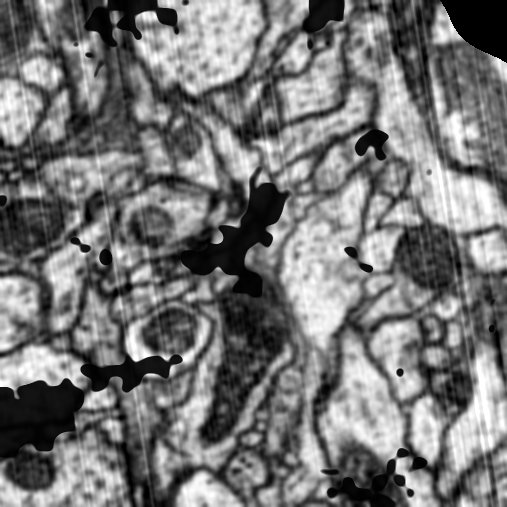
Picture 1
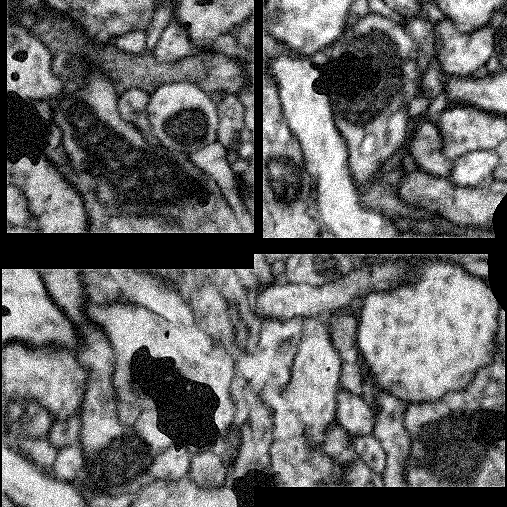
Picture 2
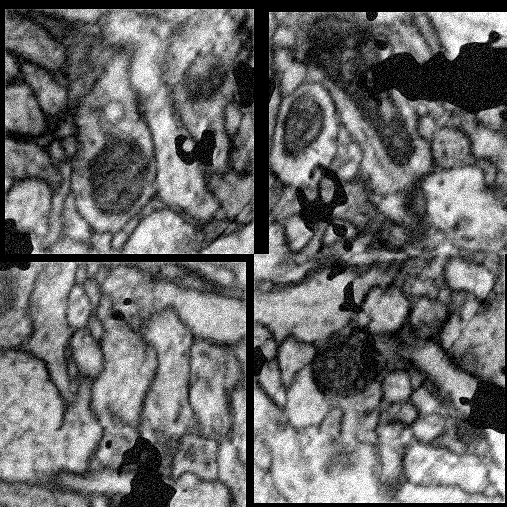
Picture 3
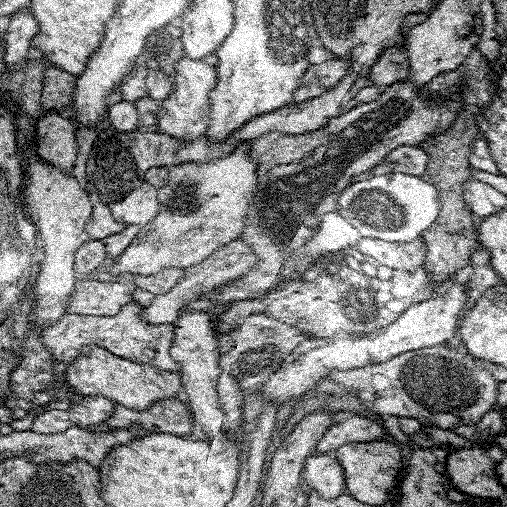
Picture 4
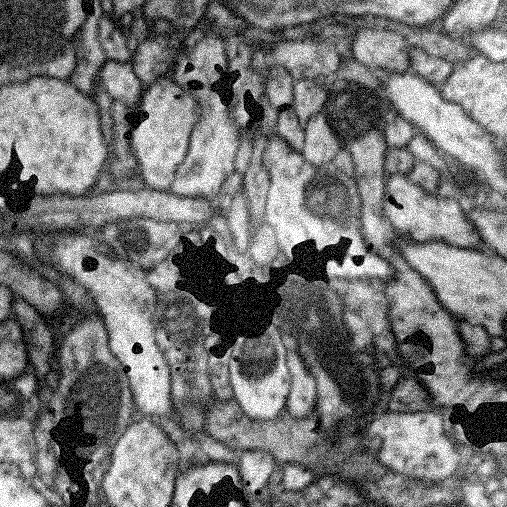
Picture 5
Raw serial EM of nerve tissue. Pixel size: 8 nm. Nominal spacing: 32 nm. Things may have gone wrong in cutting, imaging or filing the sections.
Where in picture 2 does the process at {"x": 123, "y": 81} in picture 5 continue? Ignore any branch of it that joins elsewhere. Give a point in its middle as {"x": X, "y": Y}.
{"x": 353, "y": 413}

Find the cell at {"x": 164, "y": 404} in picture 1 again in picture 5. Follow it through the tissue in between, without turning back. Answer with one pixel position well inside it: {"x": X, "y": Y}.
{"x": 303, "y": 398}

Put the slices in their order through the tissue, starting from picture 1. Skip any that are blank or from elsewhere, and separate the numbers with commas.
1, 3, 4, 2, 5

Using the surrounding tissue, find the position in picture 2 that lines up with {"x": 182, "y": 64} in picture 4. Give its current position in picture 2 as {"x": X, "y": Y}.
{"x": 9, "y": 389}

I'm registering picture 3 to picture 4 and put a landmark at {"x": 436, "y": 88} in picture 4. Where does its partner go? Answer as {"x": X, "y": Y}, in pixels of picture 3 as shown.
{"x": 411, "y": 193}

